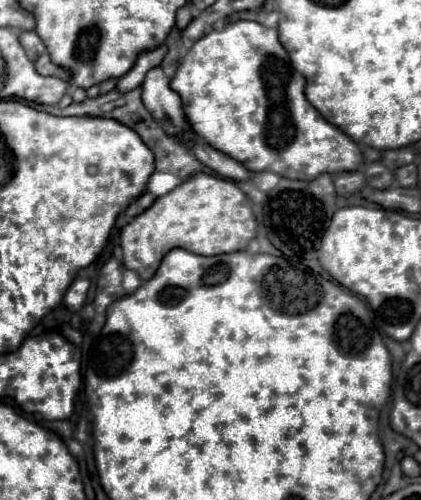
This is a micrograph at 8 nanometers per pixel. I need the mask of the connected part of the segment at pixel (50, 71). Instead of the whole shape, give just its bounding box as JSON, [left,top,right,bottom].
[35,53,69,79]

